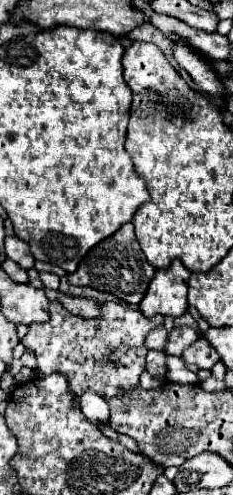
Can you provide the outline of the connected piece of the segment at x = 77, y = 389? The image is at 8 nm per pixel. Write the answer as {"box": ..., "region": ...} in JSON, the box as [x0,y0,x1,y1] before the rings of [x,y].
{"box":[21,302,163,402],"region":[[[59,302],[49,304],[51,320],[43,324],[31,324],[27,336],[21,340],[27,350],[37,358],[37,372],[49,376],[59,372],[67,376],[69,394],[79,402],[81,394],[87,390],[97,392],[103,398],[117,398],[131,392],[139,376],[145,372],[147,346],[145,338],[151,330],[163,326],[163,316],[145,318],[137,308],[117,302],[99,304],[99,318],[81,318],[59,306]]]}

